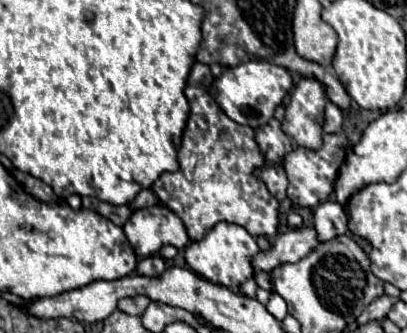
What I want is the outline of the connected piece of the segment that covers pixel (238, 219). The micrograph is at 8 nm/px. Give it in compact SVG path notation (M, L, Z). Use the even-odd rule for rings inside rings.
M197 61L191 69L187 89L185 89L185 95L191 103L191 115L183 133L181 149L179 149L179 171L173 173L171 177L161 177L151 189L185 223L191 241L201 241L205 233L211 227L215 227L219 221L231 221L231 223L243 225L253 237L259 237L259 235L275 237L277 225L279 225L279 201L255 177L255 169L263 163L263 155L259 153L259 147L253 139L253 129L231 121L223 113L223 109L217 105L217 101L209 93L211 83L213 83L213 77L211 77L209 67Z

